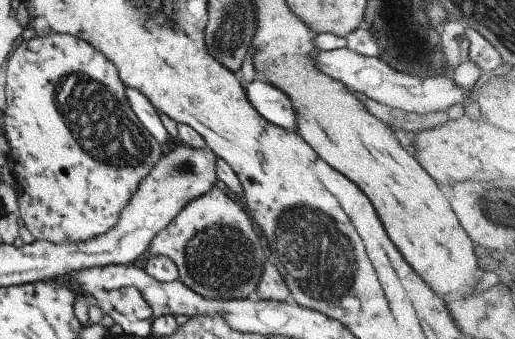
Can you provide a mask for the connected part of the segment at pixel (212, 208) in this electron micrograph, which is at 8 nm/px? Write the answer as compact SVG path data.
M216 184L205 195L190 201L165 229L154 235L148 249L151 256L164 255L172 259L178 267L179 282L201 297L213 301L248 299L251 293L257 291L264 265L270 260L265 256L263 245L259 235L253 230L253 225L239 199L235 199L221 184Z

